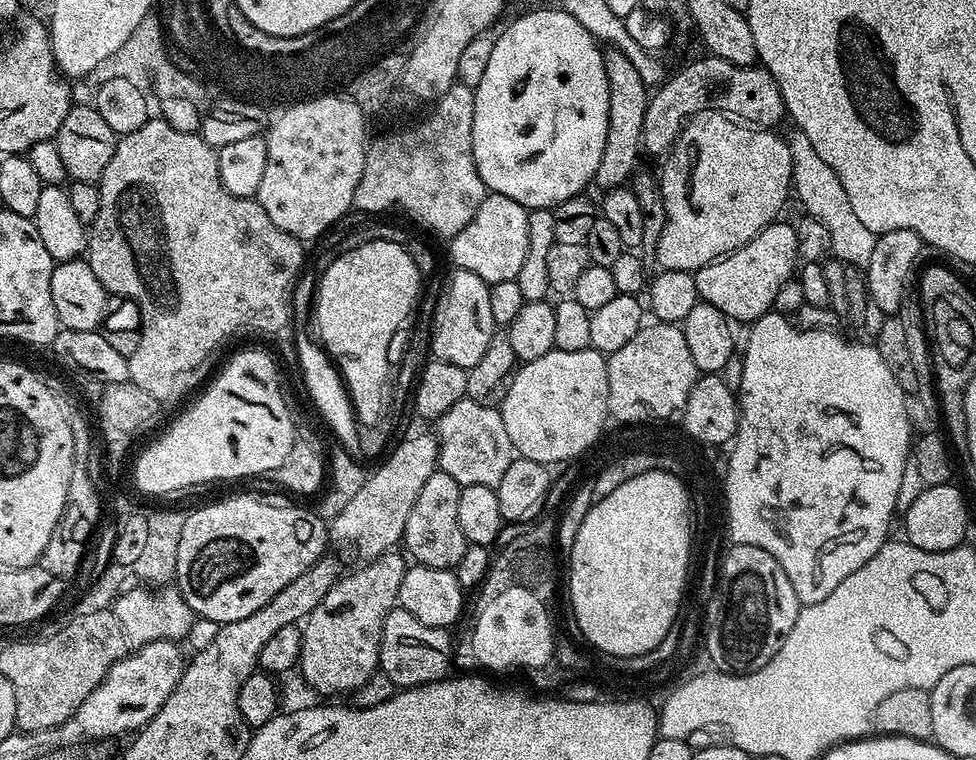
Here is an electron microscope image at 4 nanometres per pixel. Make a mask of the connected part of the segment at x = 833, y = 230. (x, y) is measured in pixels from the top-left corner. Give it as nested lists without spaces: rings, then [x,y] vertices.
[[[797,128],[793,129],[792,132],[787,137],[787,142],[790,146],[792,182],[795,195],[797,192],[805,210],[826,230],[830,238],[831,255],[845,265],[866,266],[876,245],[877,233],[868,230],[859,221],[859,217],[855,215],[855,211],[851,208],[850,198],[847,197],[842,182],[838,181],[838,176],[834,174],[834,170],[831,170],[830,166],[826,165],[826,162],[815,153],[814,146],[811,145],[806,134],[802,134]]]

